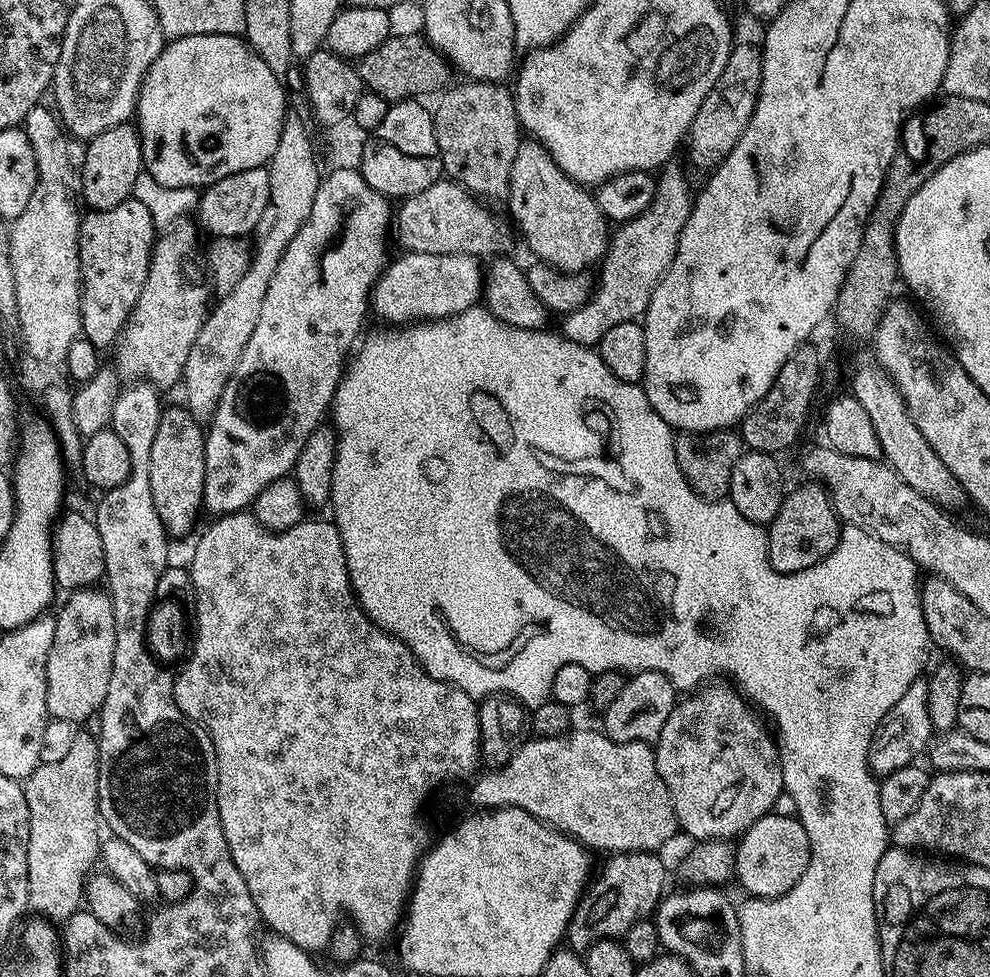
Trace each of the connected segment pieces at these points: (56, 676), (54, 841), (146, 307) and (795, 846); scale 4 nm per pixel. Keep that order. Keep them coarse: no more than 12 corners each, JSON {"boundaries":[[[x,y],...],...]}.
{"boundaries":[[[67,593],[46,662],[53,721],[99,713],[114,666],[114,606]],[[100,746],[22,784],[28,906],[66,922],[101,855]],[[197,225],[157,235],[111,353],[125,381],[181,383],[210,311]],[[769,814],[739,837],[735,883],[775,900],[806,874],[810,838]]]}

